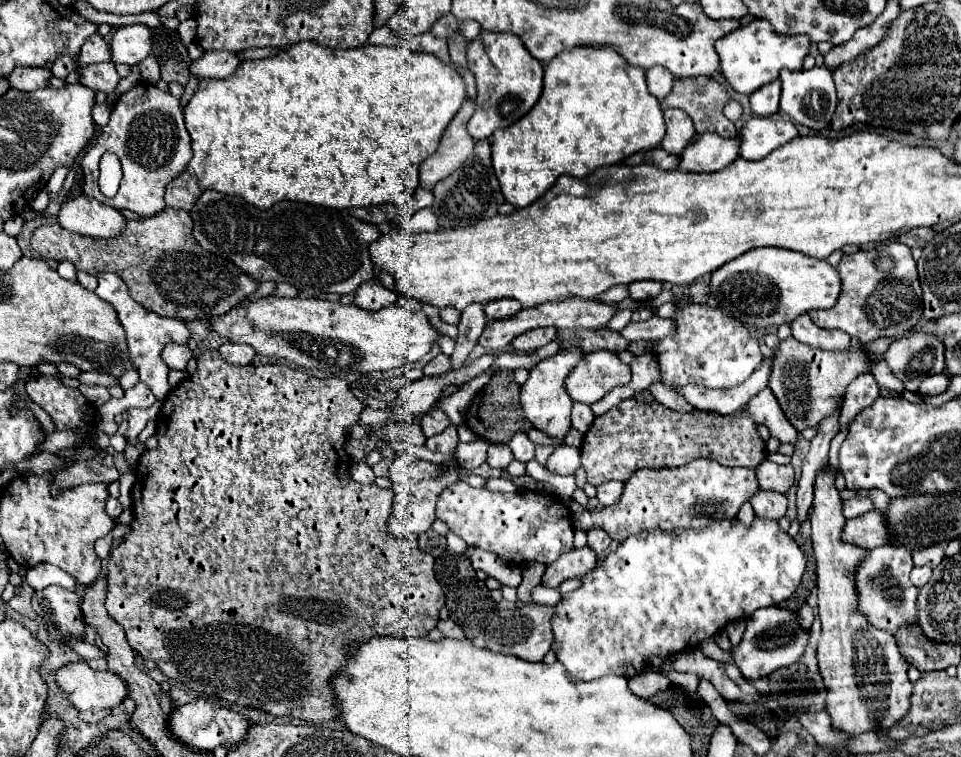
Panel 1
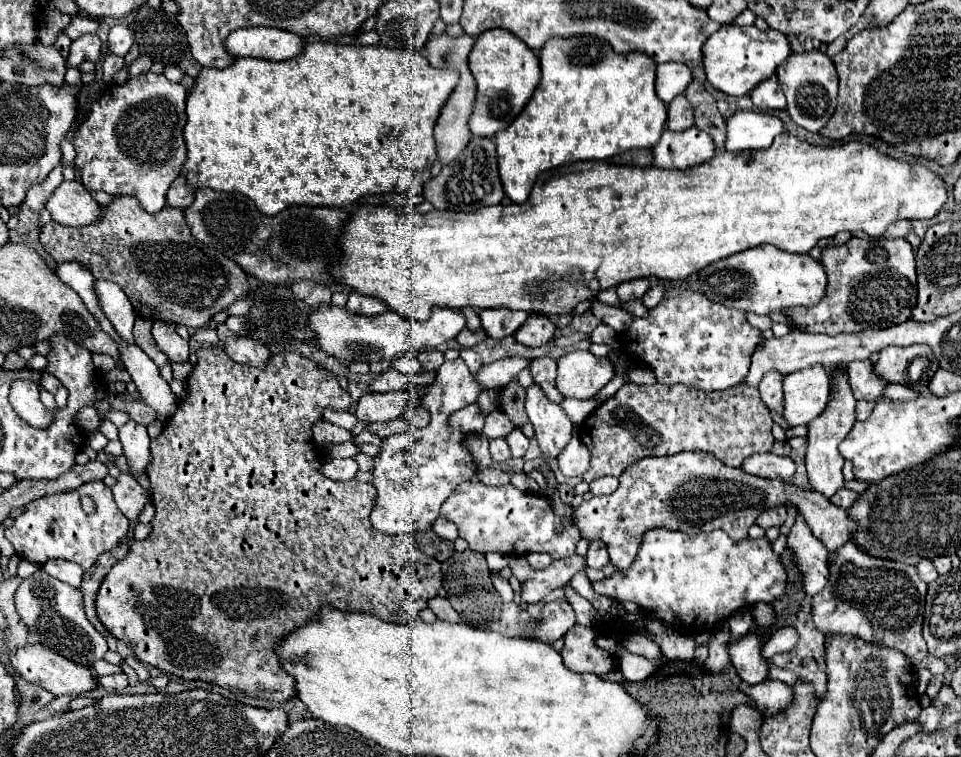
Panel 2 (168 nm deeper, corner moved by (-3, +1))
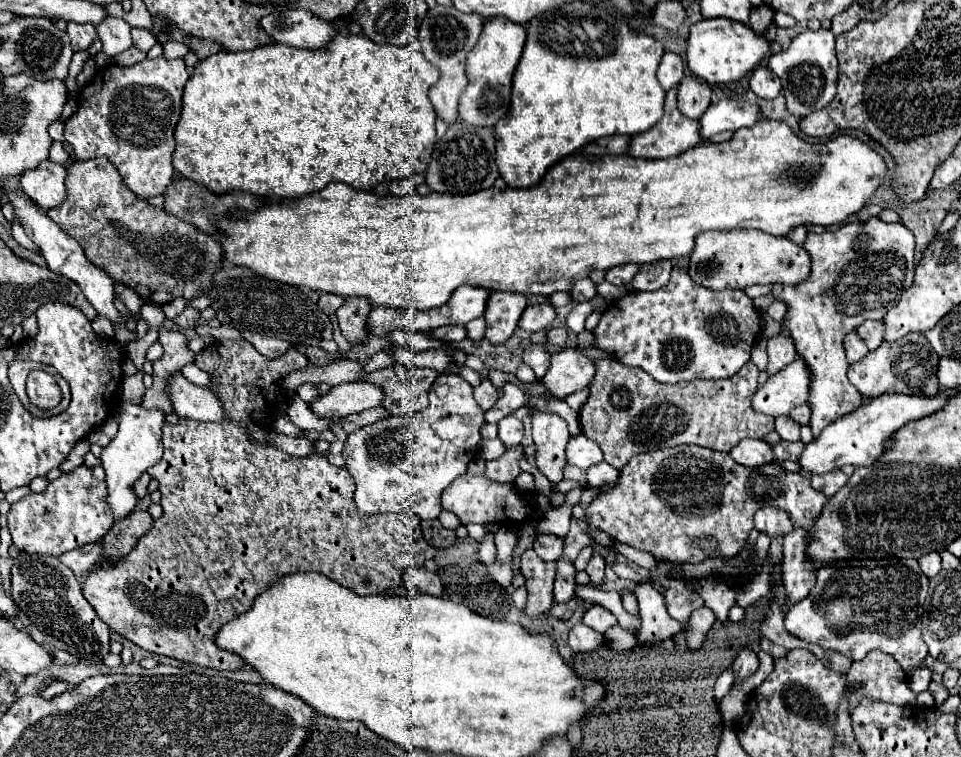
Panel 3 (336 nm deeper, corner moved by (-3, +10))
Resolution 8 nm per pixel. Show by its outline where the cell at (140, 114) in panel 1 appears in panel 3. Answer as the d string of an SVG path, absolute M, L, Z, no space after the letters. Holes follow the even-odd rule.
M145 59L131 67L109 65L83 87L77 113L65 123L65 139L75 151L75 161L107 157L141 199L167 191L173 177L175 127L181 117L181 97L189 69L183 59Z

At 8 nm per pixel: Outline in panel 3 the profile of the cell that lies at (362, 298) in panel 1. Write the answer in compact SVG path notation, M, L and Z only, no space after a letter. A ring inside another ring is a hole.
M347 297L345 303L337 309L337 319L339 319L339 327L345 335L345 339L349 339L353 345L361 345L365 343L367 337L367 315L371 311L371 301L367 299L359 299L359 297Z

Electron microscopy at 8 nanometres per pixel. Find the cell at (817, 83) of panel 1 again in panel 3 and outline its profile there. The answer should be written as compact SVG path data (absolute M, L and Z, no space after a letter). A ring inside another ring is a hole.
M827 29L803 31L791 45L769 57L769 67L783 83L783 97L787 99L787 109L795 117L805 117L813 111L825 109L835 97L837 89L837 57L835 57L835 37Z

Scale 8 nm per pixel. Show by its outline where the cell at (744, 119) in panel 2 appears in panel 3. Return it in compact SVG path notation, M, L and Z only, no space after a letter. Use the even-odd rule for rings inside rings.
M725 97L719 103L711 103L707 113L703 113L703 117L699 119L703 139L709 139L711 135L721 131L739 131L741 127L753 127L759 121L761 107L733 97Z

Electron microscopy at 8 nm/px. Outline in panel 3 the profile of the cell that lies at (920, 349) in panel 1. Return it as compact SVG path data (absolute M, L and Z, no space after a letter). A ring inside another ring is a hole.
M909 333L899 341L883 341L875 351L867 353L861 361L849 367L849 381L865 397L877 397L883 393L937 393L937 363L939 355L931 349L929 341L921 333Z

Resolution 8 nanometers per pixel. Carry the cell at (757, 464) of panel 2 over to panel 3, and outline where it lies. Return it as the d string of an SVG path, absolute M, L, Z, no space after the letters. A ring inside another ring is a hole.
M743 439L739 445L735 445L735 449L731 449L731 457L747 467L775 463L773 447L761 439Z

